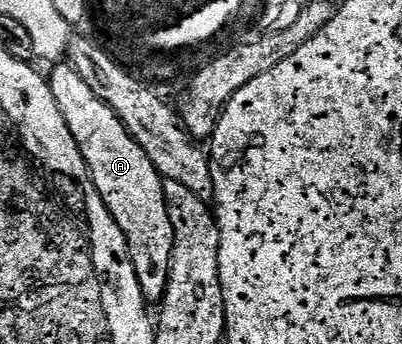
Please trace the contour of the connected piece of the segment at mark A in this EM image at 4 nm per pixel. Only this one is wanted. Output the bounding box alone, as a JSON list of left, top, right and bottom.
[50,63,174,303]

